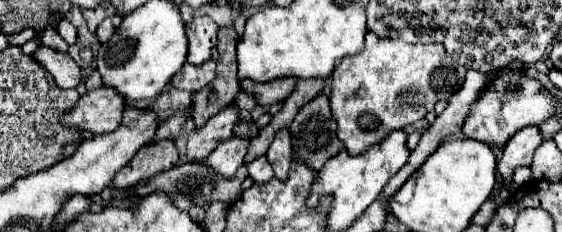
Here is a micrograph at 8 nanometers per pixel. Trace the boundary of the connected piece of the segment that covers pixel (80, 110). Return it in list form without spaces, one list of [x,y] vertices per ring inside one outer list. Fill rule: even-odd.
[[[103,85],[81,95],[75,109],[71,109],[69,115],[63,115],[61,123],[91,133],[111,133],[121,125],[123,109],[125,99],[119,95],[119,91]]]

